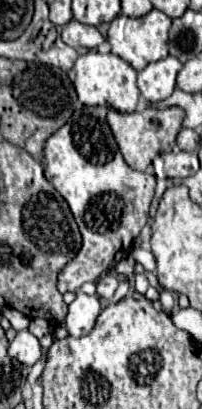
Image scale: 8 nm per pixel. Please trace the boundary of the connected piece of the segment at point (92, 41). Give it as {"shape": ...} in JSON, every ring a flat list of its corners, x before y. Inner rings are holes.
{"shape":[[77,20,67,22,61,28,61,36,63,36,63,42,73,48,97,48,99,44,105,42,105,38,99,34,95,26,81,24]]}

